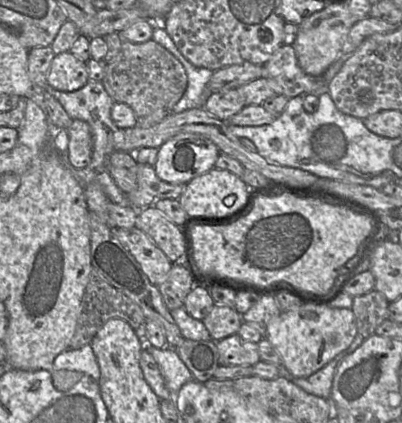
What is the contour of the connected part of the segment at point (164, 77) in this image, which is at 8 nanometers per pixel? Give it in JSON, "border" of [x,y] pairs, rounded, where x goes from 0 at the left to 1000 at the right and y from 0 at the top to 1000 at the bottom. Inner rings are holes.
{"border":[[[308,95],[286,139],[266,154],[251,196],[284,241],[328,255],[338,298],[371,300],[428,267],[465,208],[468,184],[450,147],[391,99],[331,102]]]}

